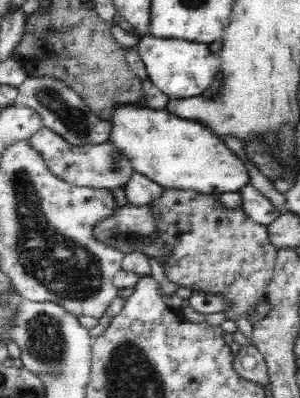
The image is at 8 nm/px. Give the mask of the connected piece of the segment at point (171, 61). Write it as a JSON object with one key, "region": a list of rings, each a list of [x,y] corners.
{"region":[[[140,36],[136,45],[136,52],[143,63],[143,68],[150,82],[169,99],[187,99],[199,97],[205,91],[215,77],[217,71],[221,71],[220,56],[209,51],[207,43],[193,43],[181,39],[161,39],[157,36]]]}

